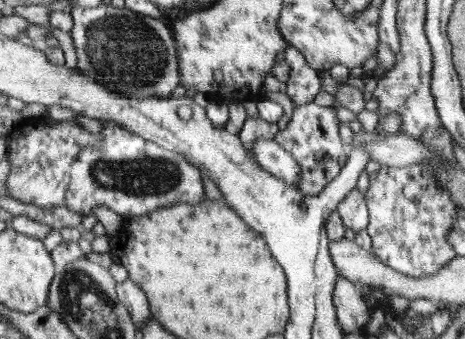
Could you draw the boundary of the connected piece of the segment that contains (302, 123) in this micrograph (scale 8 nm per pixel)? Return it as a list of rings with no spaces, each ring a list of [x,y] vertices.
[[[307,103],[293,108],[291,122],[276,134],[276,141],[284,146],[299,162],[302,179],[295,186],[305,195],[318,195],[335,180],[348,160],[351,147],[343,144],[339,134],[339,124],[331,106]]]

